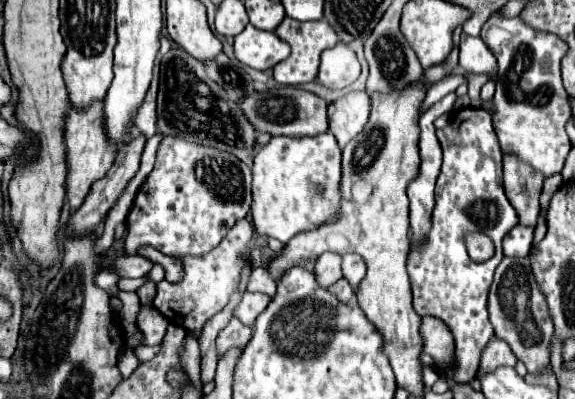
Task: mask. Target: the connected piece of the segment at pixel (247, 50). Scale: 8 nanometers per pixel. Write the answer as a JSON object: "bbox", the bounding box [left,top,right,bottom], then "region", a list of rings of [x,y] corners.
{"bbox":[234,25,290,71],"region":[[[246,25],[244,31],[234,37],[234,53],[240,63],[266,71],[290,55],[290,45],[272,31]]]}

